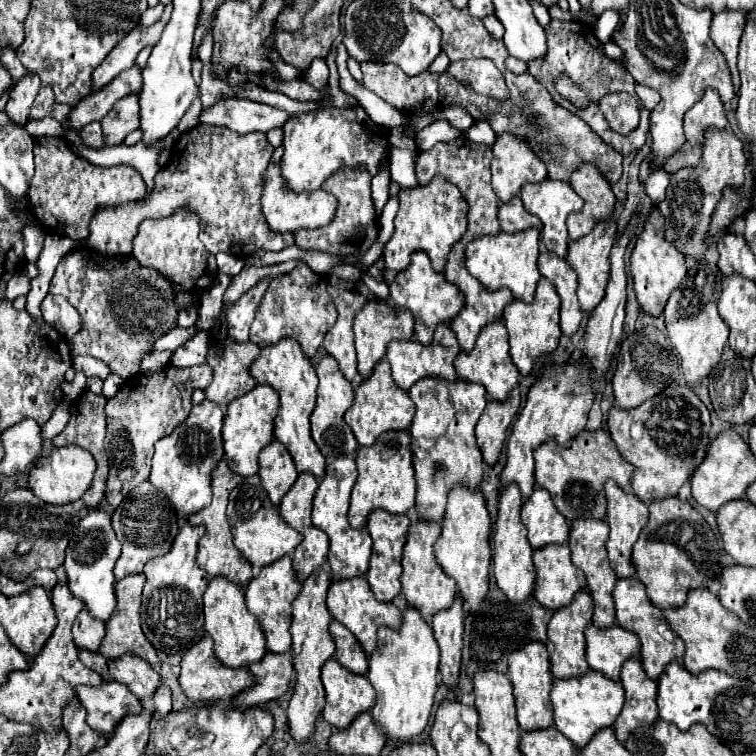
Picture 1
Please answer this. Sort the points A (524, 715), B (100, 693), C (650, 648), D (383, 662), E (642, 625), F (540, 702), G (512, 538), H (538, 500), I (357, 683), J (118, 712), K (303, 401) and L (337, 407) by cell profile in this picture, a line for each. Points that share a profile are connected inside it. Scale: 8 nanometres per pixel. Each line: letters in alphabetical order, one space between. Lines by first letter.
A F
B J
C E
D
G
H
I
K
L

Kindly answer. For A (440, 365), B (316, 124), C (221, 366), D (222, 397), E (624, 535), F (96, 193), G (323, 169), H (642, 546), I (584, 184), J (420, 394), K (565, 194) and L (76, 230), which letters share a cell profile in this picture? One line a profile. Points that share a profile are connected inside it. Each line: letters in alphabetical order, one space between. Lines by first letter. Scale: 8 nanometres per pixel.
A
B G
C D
E
F L
H
I
J
K

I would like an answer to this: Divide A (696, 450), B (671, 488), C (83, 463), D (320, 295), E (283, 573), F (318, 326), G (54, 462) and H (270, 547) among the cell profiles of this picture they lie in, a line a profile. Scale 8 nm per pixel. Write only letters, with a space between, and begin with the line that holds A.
A B
C G
D F
E
H

